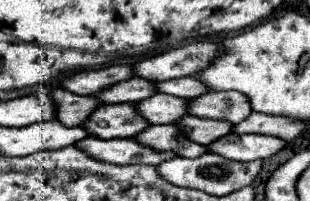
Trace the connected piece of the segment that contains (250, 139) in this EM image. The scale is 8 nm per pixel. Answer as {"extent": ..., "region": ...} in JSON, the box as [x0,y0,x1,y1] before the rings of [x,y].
{"extent":[208,134,288,162],"region":[[[228,134],[208,146],[210,152],[220,154],[228,160],[238,162],[252,162],[252,160],[264,160],[270,158],[270,154],[280,152],[288,142],[276,136],[266,134]]]}

